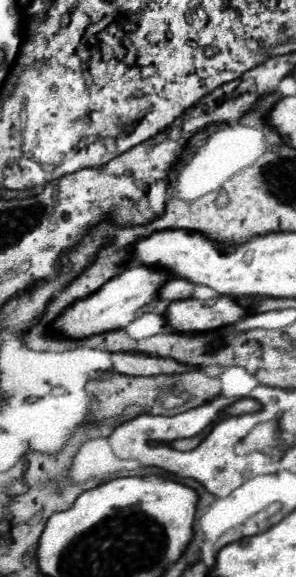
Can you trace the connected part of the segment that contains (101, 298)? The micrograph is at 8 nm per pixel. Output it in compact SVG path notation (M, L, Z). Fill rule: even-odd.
M130 265L118 277L112 277L108 283L104 283L96 293L68 307L64 315L54 321L54 329L60 329L64 337L74 337L74 339L88 337L92 333L104 333L108 329L124 329L136 317L154 311L156 303L160 301L158 293L162 285L168 281L168 277L170 277L168 271L162 267Z

